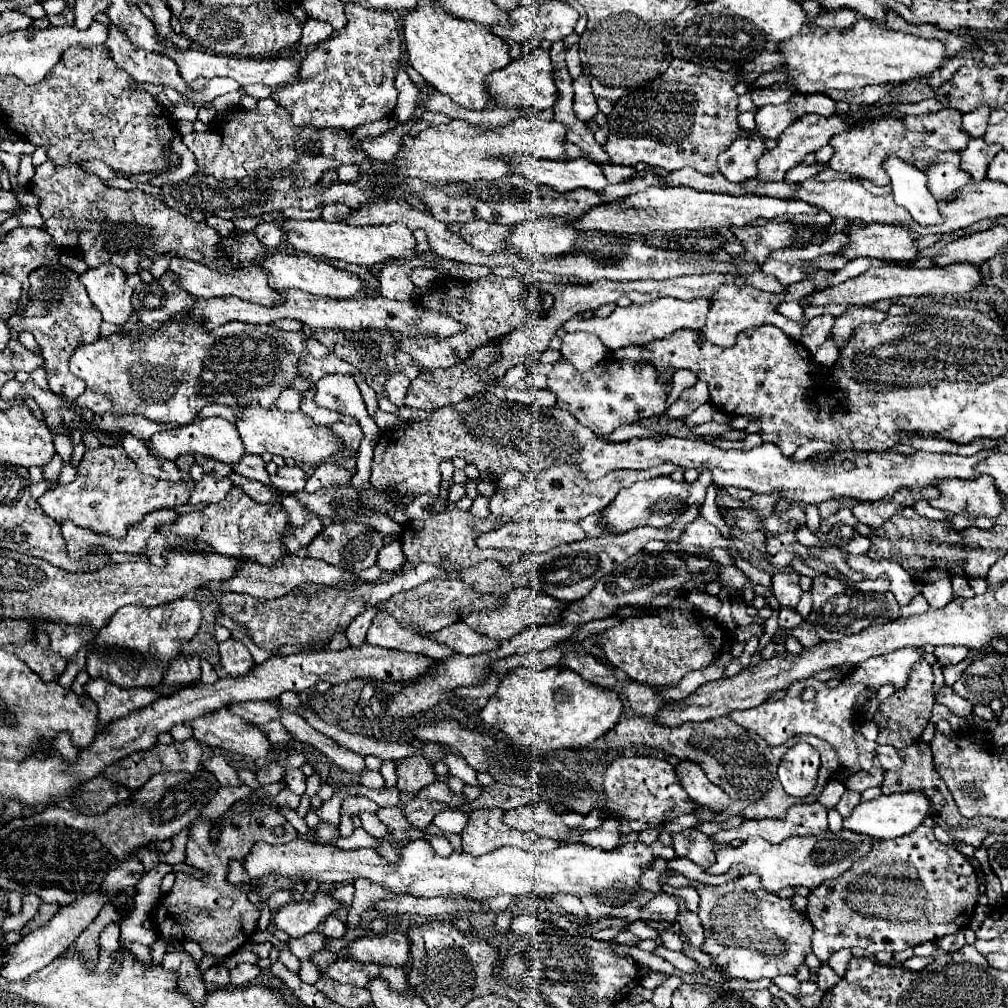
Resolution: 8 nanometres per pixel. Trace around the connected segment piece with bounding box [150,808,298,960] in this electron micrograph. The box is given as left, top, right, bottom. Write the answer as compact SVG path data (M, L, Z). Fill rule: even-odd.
M262 808L250 814L234 814L232 810L226 812L226 824L220 830L218 840L210 838L210 830L214 822L208 820L196 820L190 830L190 838L186 844L186 864L196 866L206 872L202 880L194 880L188 874L178 872L176 882L168 894L164 894L156 906L156 910L150 914L158 940L168 944L168 942L196 942L204 954L214 956L216 960L226 958L234 954L240 946L244 946L246 938L250 938L256 930L256 920L258 920L258 906L250 904L246 900L246 892L234 888L228 880L228 862L230 860L242 860L246 852L250 852L252 844L262 840L262 842L290 842L298 838L298 832L286 822L282 814L270 808ZM282 826L286 832L284 836L276 838L274 828Z

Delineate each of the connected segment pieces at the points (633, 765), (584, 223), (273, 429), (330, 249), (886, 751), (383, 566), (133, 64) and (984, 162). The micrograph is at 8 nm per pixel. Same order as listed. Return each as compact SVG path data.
M646 756L616 758L606 768L604 790L606 790L604 808L616 814L622 814L622 834L644 830L646 826L656 826L664 820L666 812L674 812L674 816L680 816L680 814L692 812L694 808L680 780L676 780L674 768L670 768L670 764L658 758L646 758Z
M646 188L626 200L600 204L574 222L578 230L616 232L616 234L668 234L672 230L708 230L722 226L746 226L756 218L774 218L780 214L796 216L800 212L814 214L816 208L802 200L780 200L764 196L728 196L714 192L698 192L692 188Z
M258 404L238 408L240 418L236 420L240 438L250 454L280 454L282 458L294 458L298 464L320 464L332 460L336 454L344 452L340 436L336 436L328 426L318 426L304 412L280 412L280 410L264 410Z
M282 220L282 230L288 234L288 242L312 256L324 256L332 260L344 260L358 266L372 266L386 260L402 260L408 254L416 254L416 240L412 232L402 224L388 226L352 226L346 222L326 222L326 220Z
M878 746L878 762L882 764L884 770L894 770L894 768L902 768L902 754L896 748L890 746Z
M394 538L390 544L386 544L380 552L378 552L378 560L376 564L380 566L380 570L398 570L402 564L406 562L406 556L402 552L402 542L400 538Z
M110 26L106 46L110 48L114 62L120 68L124 68L134 80L138 80L142 84L148 82L148 84L170 86L182 94L186 94L190 90L190 86L178 76L178 66L170 58L150 54L150 52L144 52L144 50L132 46L128 36L120 28Z
M970 138L968 146L960 152L962 156L962 170L972 174L974 180L982 180L986 176L990 160L1000 152L1002 148L986 144L982 138Z

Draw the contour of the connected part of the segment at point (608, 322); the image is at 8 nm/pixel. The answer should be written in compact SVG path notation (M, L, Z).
M660 298L660 300L650 302L650 304L632 304L628 308L616 306L616 310L608 318L598 318L598 316L580 318L580 316L574 316L560 330L562 332L578 332L578 330L592 332L602 340L602 344L608 350L618 350L618 348L628 346L628 344L644 344L644 342L650 342L650 340L666 338L672 332L682 330L682 328L700 330L706 322L708 304L710 304L708 298L694 298L694 300L688 300L688 302L676 300L676 298Z

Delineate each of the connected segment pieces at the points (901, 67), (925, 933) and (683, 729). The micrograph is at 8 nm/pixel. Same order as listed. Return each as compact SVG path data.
M866 18L858 20L842 34L824 30L798 34L786 40L780 46L780 52L786 56L782 70L790 74L788 82L792 82L798 92L824 92L832 88L856 90L862 86L886 82L902 84L912 78L932 76L950 60L942 42L888 30Z
M920 826L914 832L894 840L874 840L868 856L856 860L842 876L824 880L818 888L810 890L806 914L814 926L812 952L824 964L842 948L860 946L876 954L880 950L902 952L924 942L936 942L942 936L954 934L970 924L974 904L978 902L976 898L980 894L978 886L980 880L972 862L954 846L938 842L928 826Z
M632 716L628 720L620 720L616 728L606 734L606 738L614 744L614 748L628 748L632 744L646 744L654 748L662 748L666 754L678 756L680 760L690 760L698 764L704 774L708 776L710 782L718 784L728 796L728 808L722 814L710 814L708 810L702 810L700 816L704 820L714 820L714 822L724 822L730 816L744 816L744 818L782 818L786 816L786 810L798 802L814 802L816 794L822 792L822 786L840 770L840 760L836 756L836 750L828 744L822 742L816 736L810 734L800 734L794 738L796 742L808 742L812 746L822 746L822 772L818 774L818 784L814 788L814 794L810 794L806 800L794 800L792 796L786 796L782 784L778 784L776 768L778 760L782 754L792 746L792 742L782 744L778 748L768 746L758 734L738 726L734 720L722 716L706 722L686 722L682 726L660 726L656 720L642 718L642 716Z

